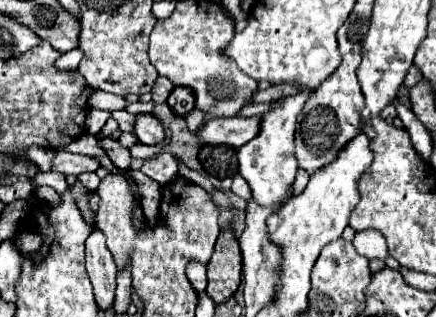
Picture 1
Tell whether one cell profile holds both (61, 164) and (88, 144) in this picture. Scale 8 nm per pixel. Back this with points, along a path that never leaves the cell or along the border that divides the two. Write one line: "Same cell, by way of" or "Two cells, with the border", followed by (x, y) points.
Two cells, with the border (64, 149), (66, 152), (96, 157), (98, 160), (101, 160), (102, 167)

